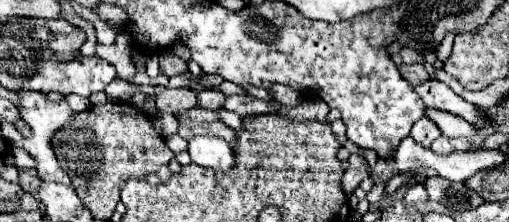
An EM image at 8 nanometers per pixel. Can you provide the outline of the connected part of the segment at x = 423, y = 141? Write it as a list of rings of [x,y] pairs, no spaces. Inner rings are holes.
[[[422,117],[420,121],[416,121],[416,123],[414,123],[414,127],[412,127],[410,135],[412,135],[412,137],[414,137],[414,141],[416,141],[416,143],[420,143],[422,147],[430,147],[430,145],[432,145],[432,141],[434,141],[436,137],[440,137],[440,129],[436,127],[436,123],[434,123],[434,121],[428,121],[426,117]]]

